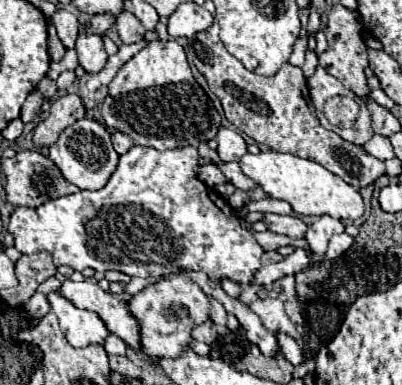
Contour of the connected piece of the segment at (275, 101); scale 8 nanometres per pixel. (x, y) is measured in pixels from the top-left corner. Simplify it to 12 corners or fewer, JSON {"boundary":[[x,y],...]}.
{"boundary":[[195,34],[193,64],[257,144],[357,188],[385,164],[319,124],[301,68],[249,72]]}

